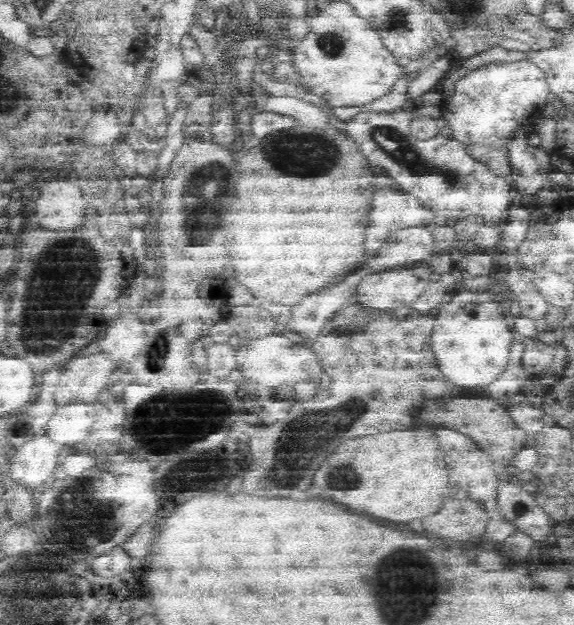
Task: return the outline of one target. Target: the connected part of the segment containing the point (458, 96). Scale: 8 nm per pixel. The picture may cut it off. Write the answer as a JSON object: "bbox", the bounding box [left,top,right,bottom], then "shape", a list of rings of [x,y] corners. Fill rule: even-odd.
{"bbox":[438,45,553,196],"shape":[[[495,45],[475,56],[457,59],[442,76],[440,89],[444,95],[438,104],[443,116],[441,122],[453,131],[451,136],[466,146],[507,146],[515,193],[536,196],[548,185],[553,161],[542,148],[529,145],[527,138],[540,120],[537,116],[542,117],[547,111],[550,88],[545,73],[527,60],[524,52]]]}

